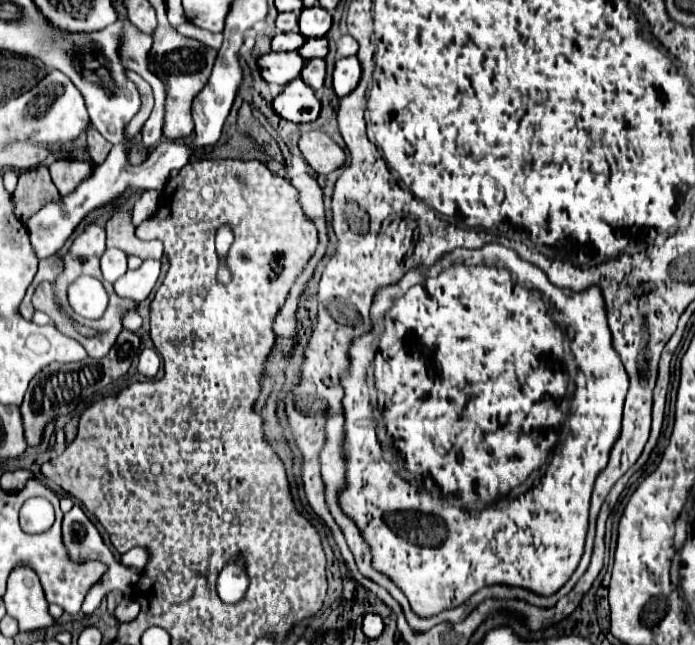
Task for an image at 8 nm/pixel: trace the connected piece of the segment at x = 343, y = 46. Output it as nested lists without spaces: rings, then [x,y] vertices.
[[[343,35],[337,41],[337,57],[351,57],[357,53],[357,49],[359,49],[359,45],[351,35]]]

